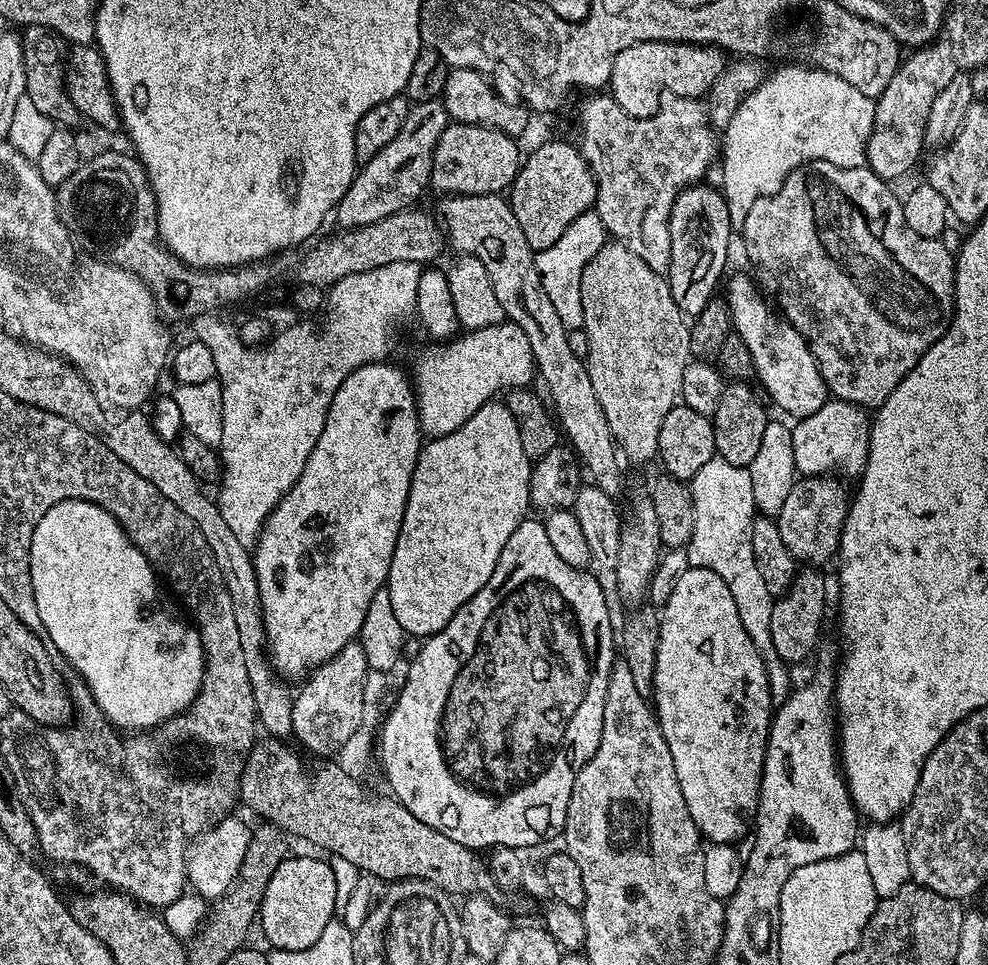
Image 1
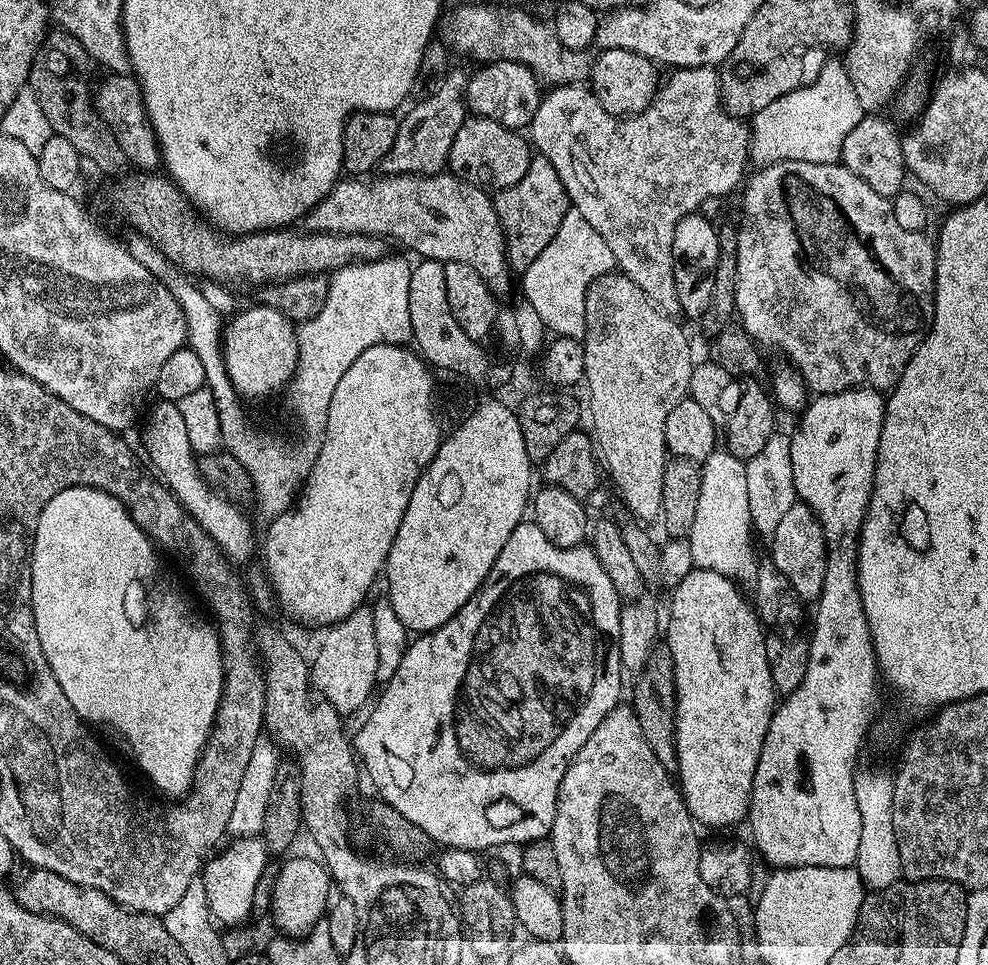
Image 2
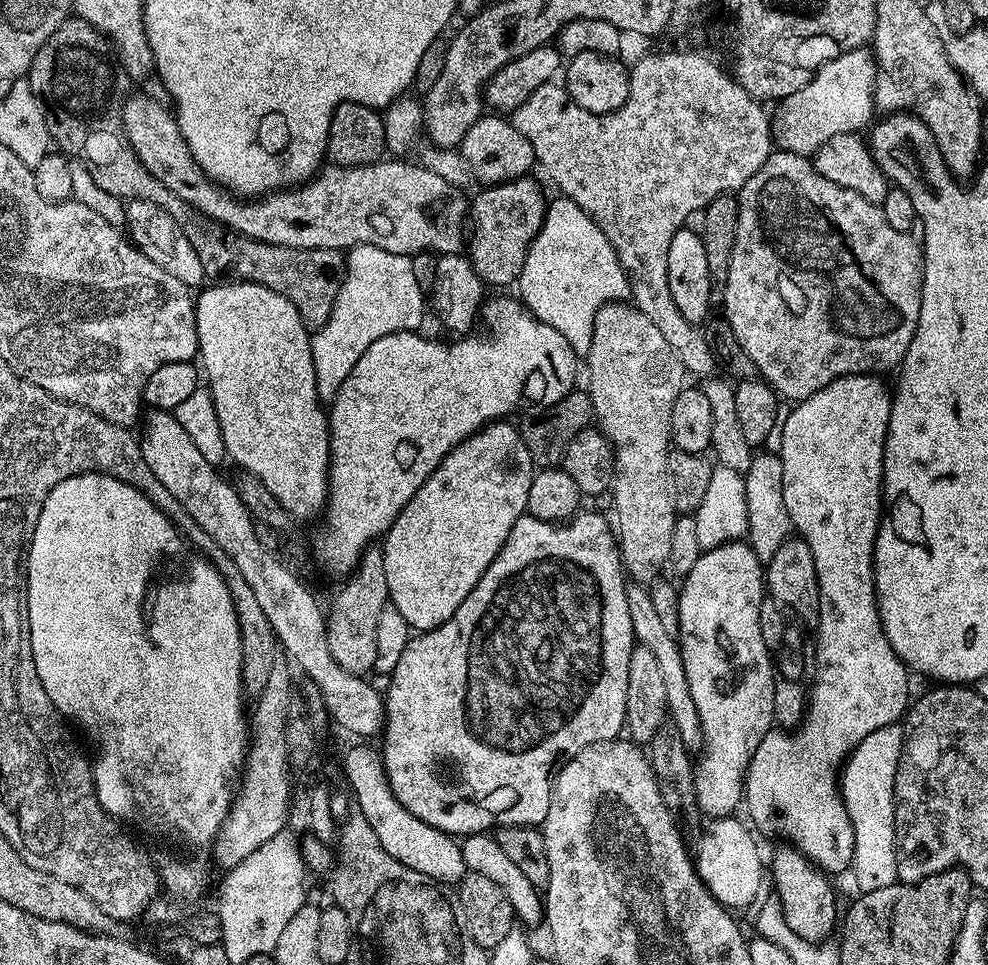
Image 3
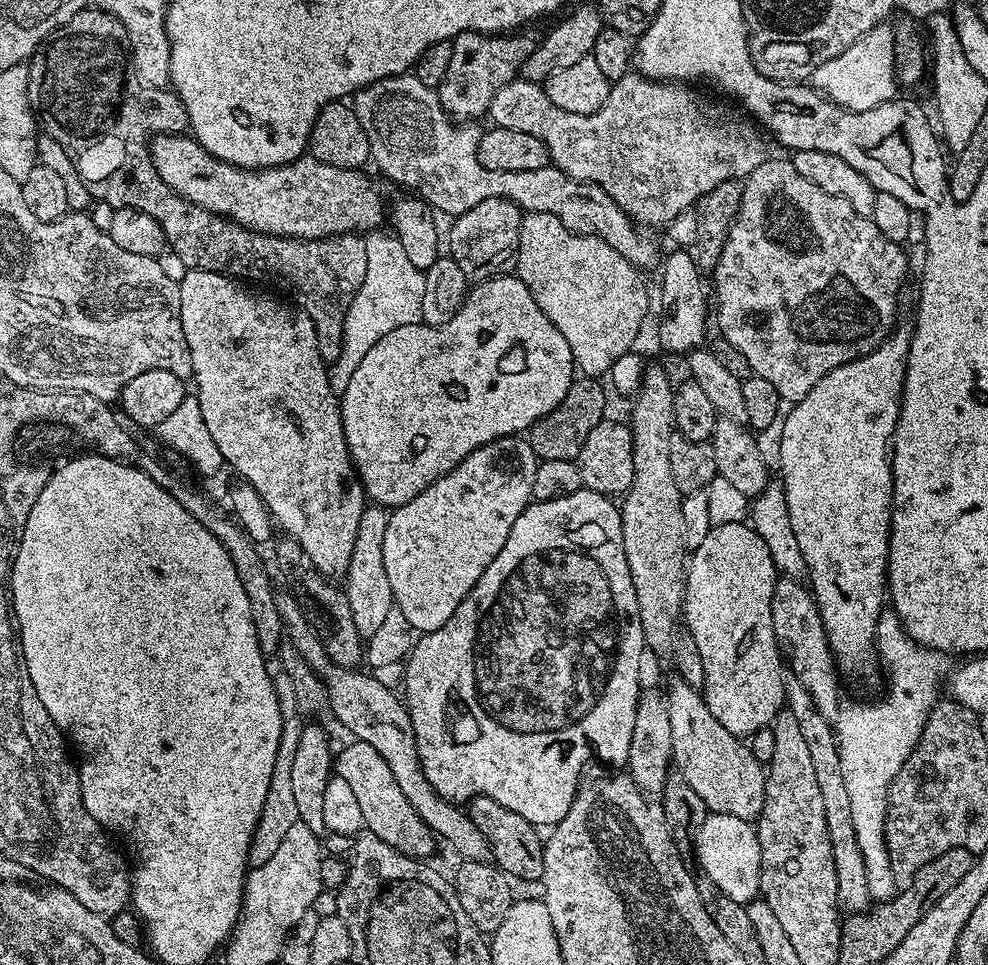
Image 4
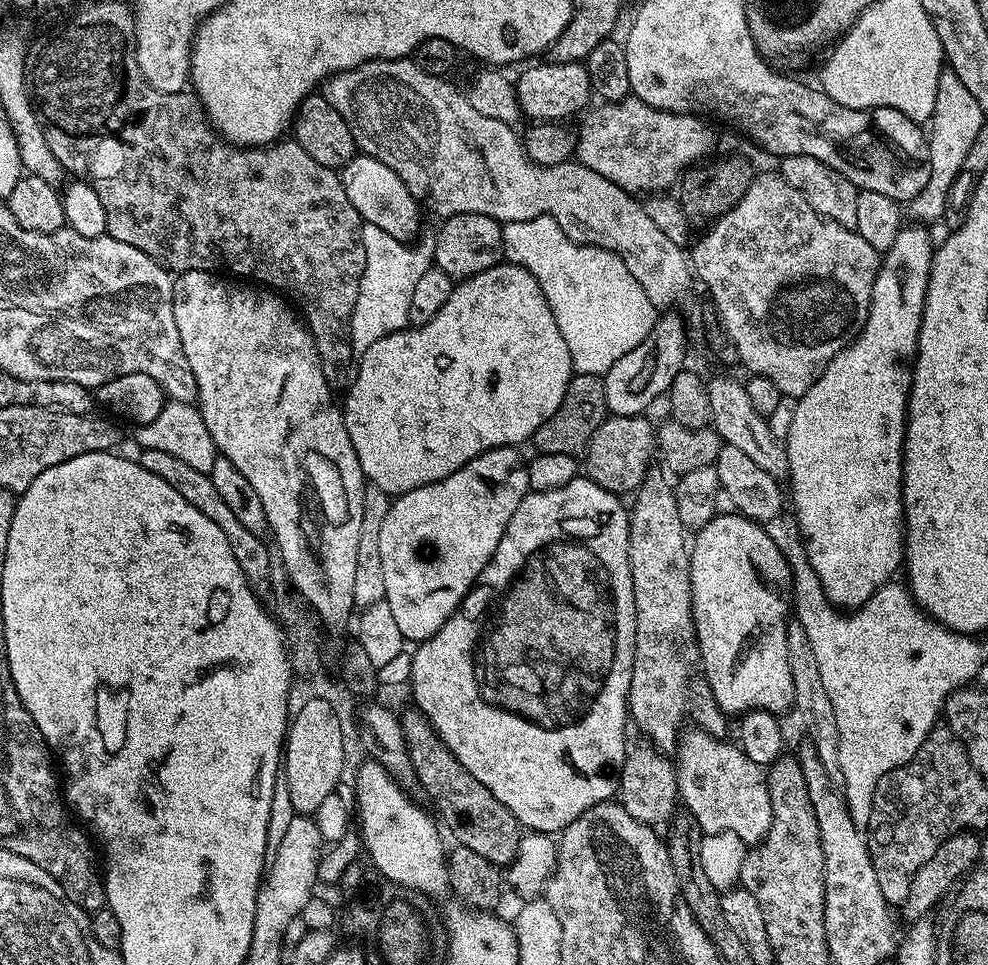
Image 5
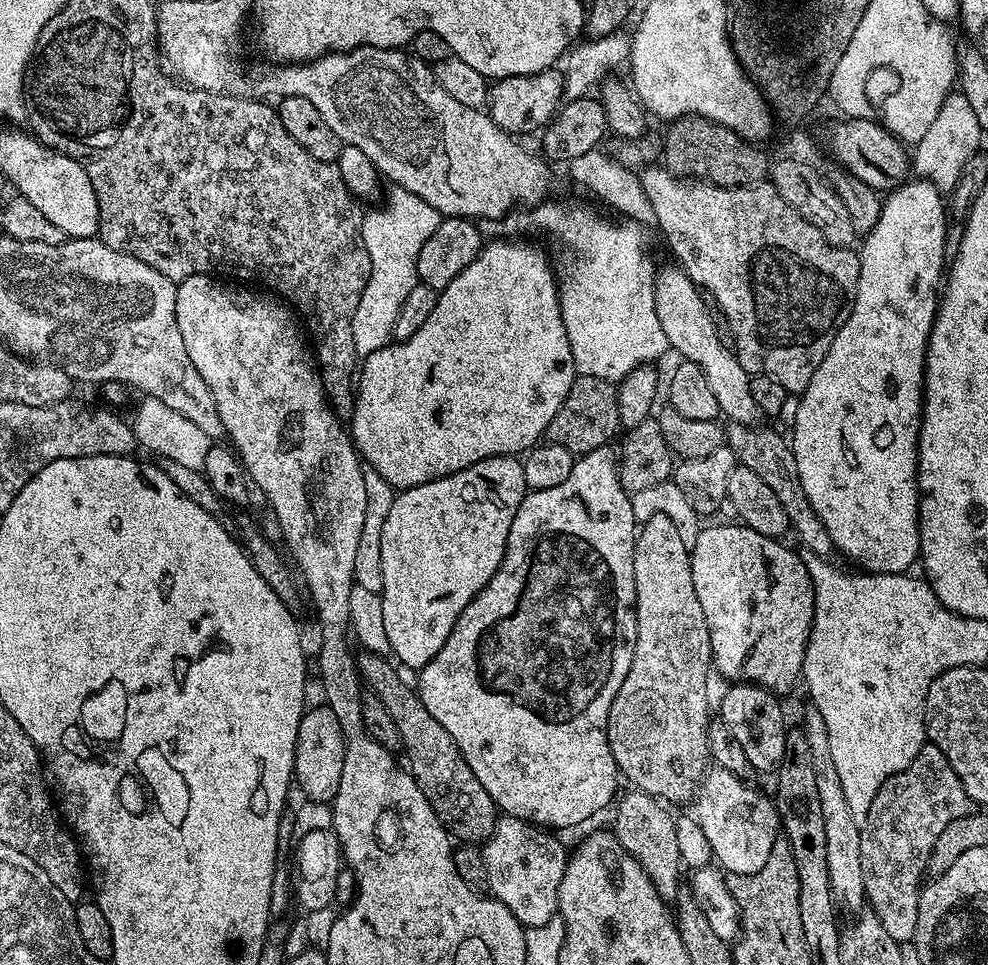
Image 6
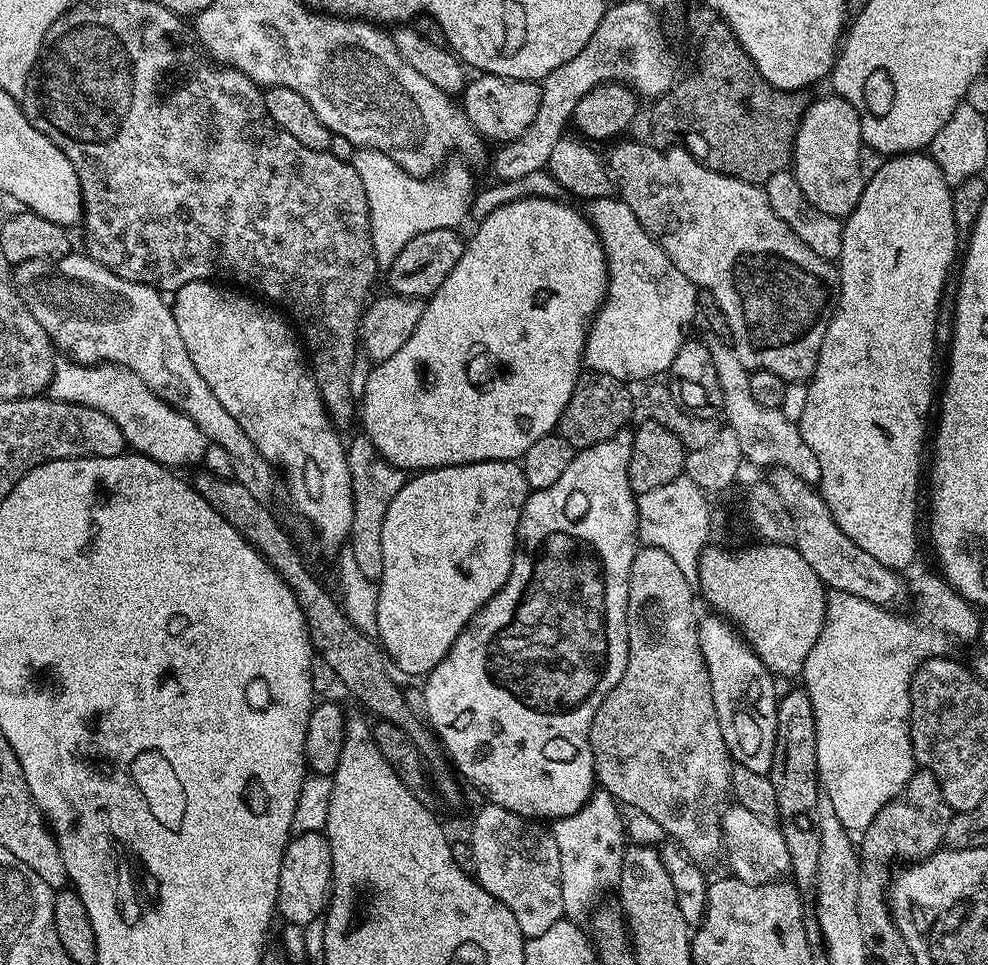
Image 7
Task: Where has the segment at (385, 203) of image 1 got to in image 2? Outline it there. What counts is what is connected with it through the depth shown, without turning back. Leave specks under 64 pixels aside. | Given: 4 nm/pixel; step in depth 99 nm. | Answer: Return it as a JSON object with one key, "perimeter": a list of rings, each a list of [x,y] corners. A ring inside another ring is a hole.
{"perimeter":[[[453,67],[434,94],[417,99],[416,105],[402,116],[398,126],[398,138],[390,146],[390,154],[380,163],[379,171],[386,176],[438,176],[448,167],[450,146],[454,146],[454,134],[466,119],[466,93],[469,73]]]}

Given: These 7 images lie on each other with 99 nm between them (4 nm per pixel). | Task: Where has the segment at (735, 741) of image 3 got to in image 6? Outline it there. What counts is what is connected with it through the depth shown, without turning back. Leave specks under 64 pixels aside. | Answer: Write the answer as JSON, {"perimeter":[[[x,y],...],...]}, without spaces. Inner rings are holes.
{"perimeter":[[[739,522],[733,524],[716,524],[713,528],[701,527],[696,540],[690,544],[692,558],[692,577],[694,578],[694,594],[698,594],[698,602],[702,602],[702,614],[706,614],[706,626],[710,630],[710,646],[712,647],[712,663],[715,671],[720,671],[728,679],[728,682],[751,682],[767,688],[773,694],[788,692],[792,683],[801,679],[804,670],[804,655],[808,645],[808,635],[812,629],[812,615],[814,614],[814,590],[810,582],[810,574],[804,563],[800,561],[799,551],[787,548],[780,544],[779,539],[758,534],[758,530],[750,530]]]}

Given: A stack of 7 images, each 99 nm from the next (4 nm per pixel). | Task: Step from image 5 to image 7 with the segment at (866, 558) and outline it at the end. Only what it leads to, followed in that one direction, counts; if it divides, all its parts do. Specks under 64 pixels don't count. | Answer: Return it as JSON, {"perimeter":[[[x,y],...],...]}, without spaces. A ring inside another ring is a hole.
{"perimeter":[[[901,152],[887,157],[888,160],[876,173],[867,177],[862,198],[858,206],[843,221],[842,254],[838,261],[840,269],[840,296],[836,299],[836,312],[832,316],[830,326],[826,330],[826,338],[822,338],[822,350],[818,354],[818,362],[811,380],[807,381],[806,408],[798,421],[800,437],[814,450],[814,458],[818,458],[820,482],[818,491],[826,502],[834,522],[844,534],[854,538],[866,554],[874,554],[882,566],[890,566],[897,570],[905,570],[912,564],[916,556],[916,495],[920,492],[920,455],[925,455],[924,431],[929,431],[928,411],[934,408],[934,392],[932,396],[932,363],[936,360],[936,319],[940,313],[942,290],[946,286],[946,278],[953,271],[958,260],[956,250],[956,231],[954,230],[954,210],[952,209],[952,188],[942,178],[942,170],[931,155],[919,152]]]}

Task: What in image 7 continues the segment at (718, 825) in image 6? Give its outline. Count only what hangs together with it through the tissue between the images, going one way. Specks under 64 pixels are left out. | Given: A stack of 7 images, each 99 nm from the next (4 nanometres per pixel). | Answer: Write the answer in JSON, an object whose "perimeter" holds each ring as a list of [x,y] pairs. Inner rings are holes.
{"perimeter":[[[741,804],[725,807],[720,818],[722,852],[728,855],[731,875],[742,882],[771,884],[773,880],[787,877],[792,870],[790,850],[786,850],[786,838],[771,819],[752,814]]]}

